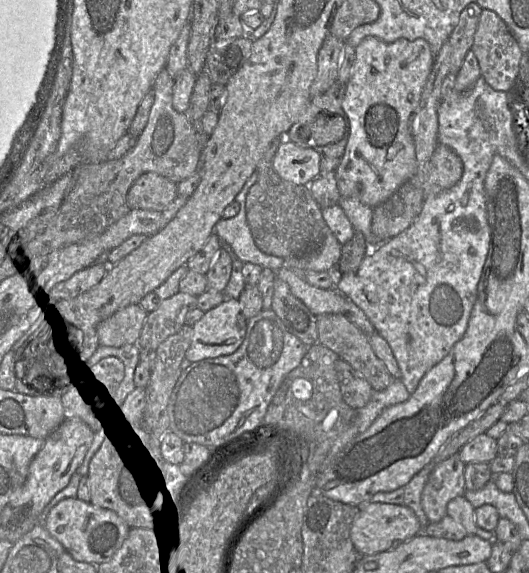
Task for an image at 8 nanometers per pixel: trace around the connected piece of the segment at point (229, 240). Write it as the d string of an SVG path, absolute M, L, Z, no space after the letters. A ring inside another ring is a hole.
M255 170L235 197L235 201L240 205L238 214L229 219L221 218L214 226L214 233L230 250L231 255L233 254L243 263L250 262L276 271L284 265L284 259L266 254L256 246L246 218L246 196L256 181Z

